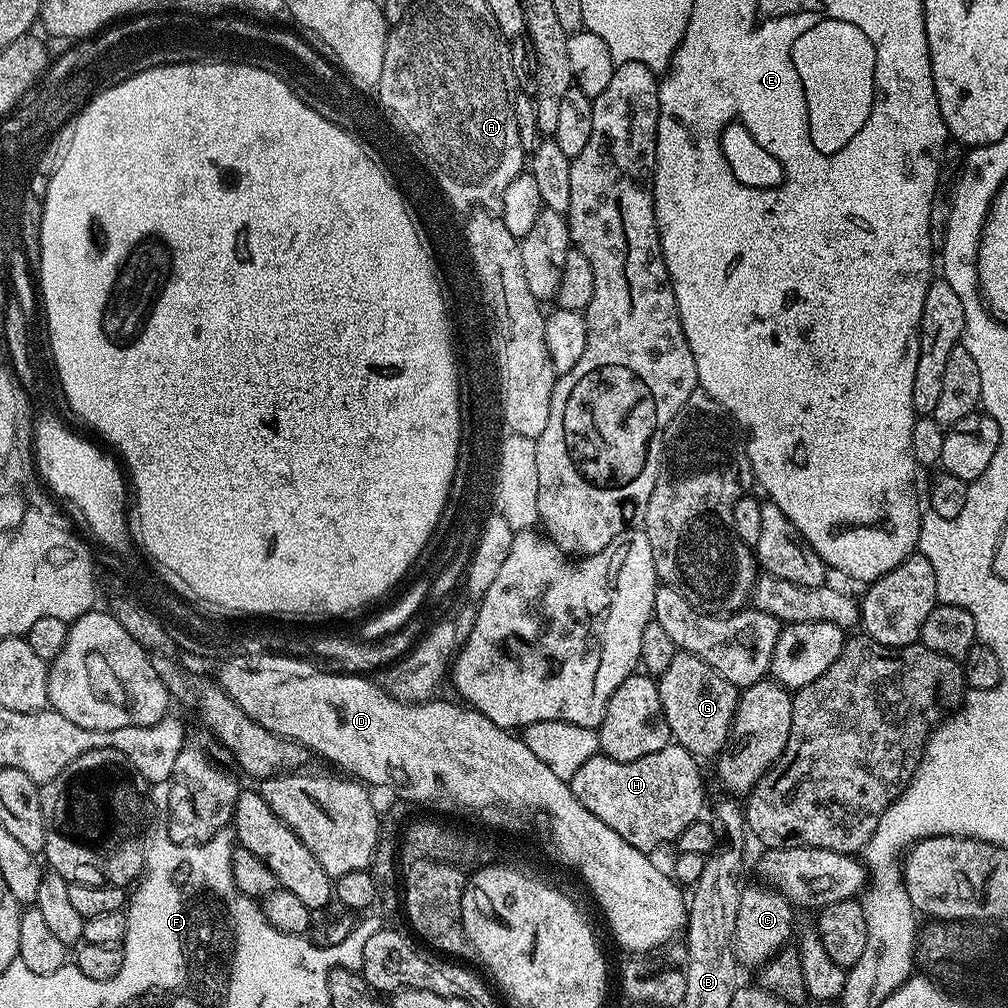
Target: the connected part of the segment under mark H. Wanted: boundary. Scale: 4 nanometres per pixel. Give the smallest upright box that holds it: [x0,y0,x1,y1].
[570,742,704,854]

